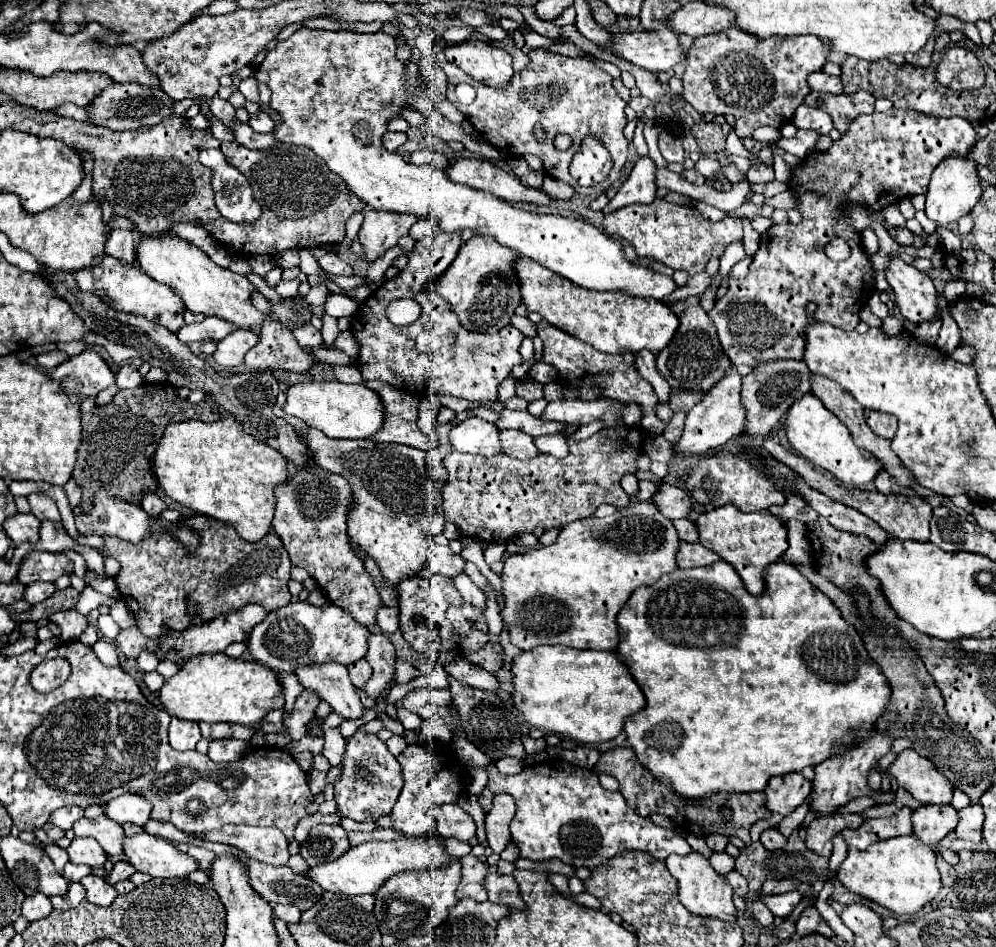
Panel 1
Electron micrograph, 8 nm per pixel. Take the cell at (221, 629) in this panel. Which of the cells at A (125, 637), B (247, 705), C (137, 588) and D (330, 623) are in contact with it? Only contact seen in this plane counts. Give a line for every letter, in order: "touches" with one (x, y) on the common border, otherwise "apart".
A: touches (156, 647)
B: touches (204, 654)
C: touches (239, 610)
D: touches (258, 623)

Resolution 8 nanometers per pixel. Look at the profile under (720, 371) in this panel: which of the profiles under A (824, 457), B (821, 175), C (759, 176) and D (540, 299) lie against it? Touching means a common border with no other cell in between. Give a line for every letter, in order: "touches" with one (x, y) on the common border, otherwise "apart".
A: apart
B: touches (719, 339)
C: apart
D: touches (673, 313)

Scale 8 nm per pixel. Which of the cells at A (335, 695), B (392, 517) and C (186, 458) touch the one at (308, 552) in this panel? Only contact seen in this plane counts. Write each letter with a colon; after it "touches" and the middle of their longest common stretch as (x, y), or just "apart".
A: apart
B: touches (349, 485)
C: touches (274, 502)

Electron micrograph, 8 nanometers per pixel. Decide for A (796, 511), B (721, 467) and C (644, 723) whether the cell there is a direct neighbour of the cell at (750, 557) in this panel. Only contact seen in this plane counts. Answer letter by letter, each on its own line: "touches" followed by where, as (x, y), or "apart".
A: touches (775, 516)
B: touches (737, 507)
C: touches (741, 578)

